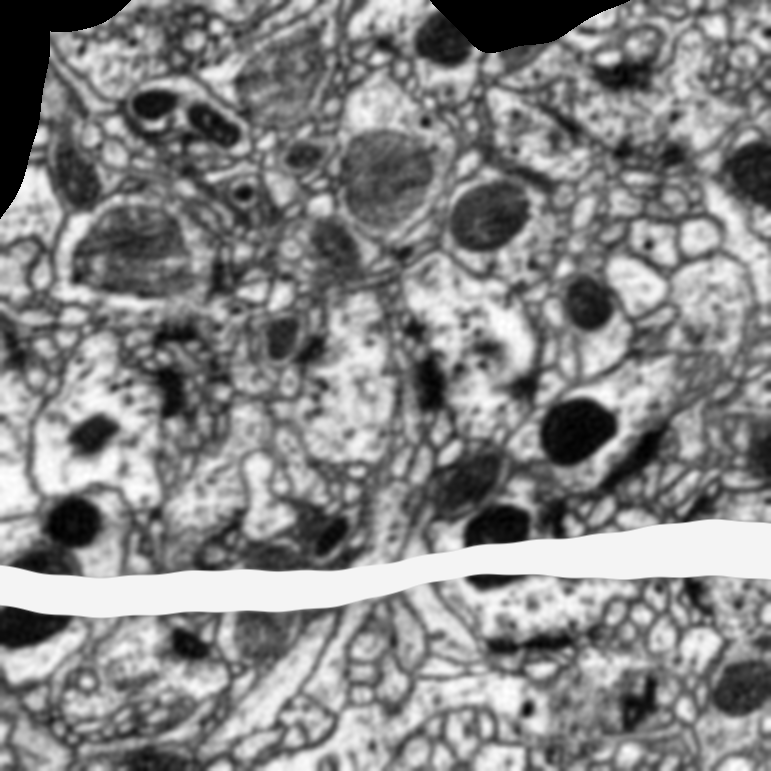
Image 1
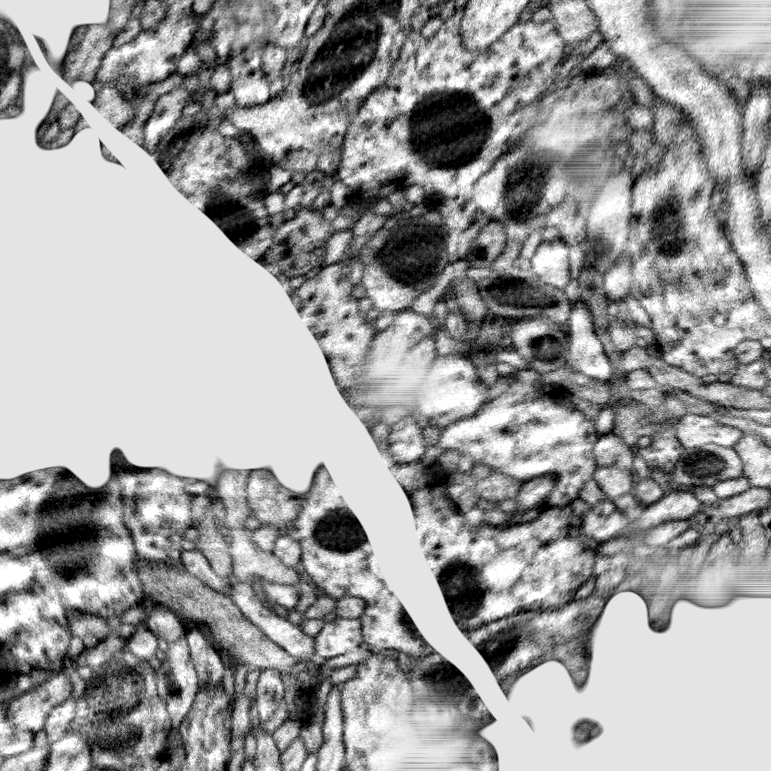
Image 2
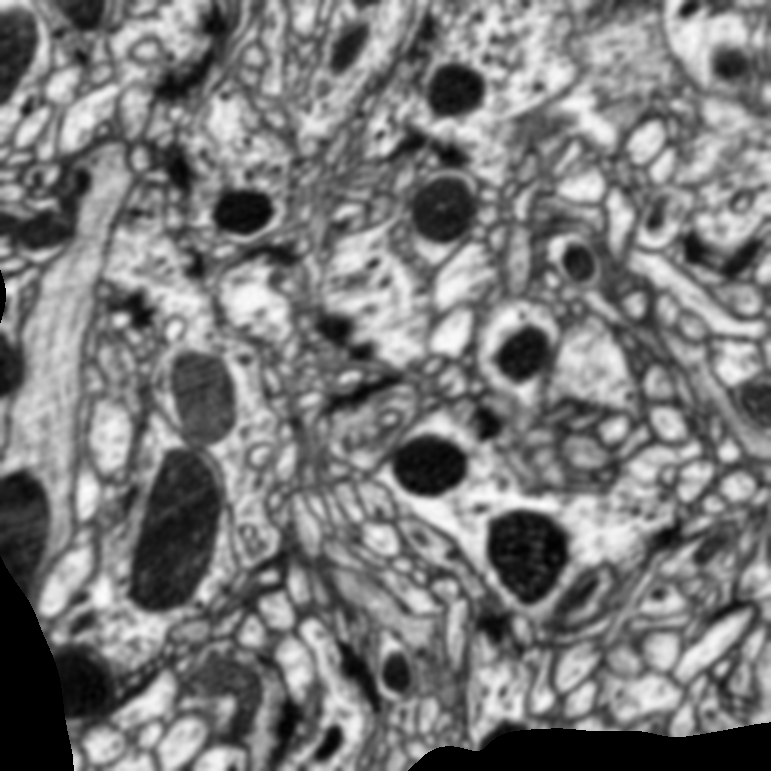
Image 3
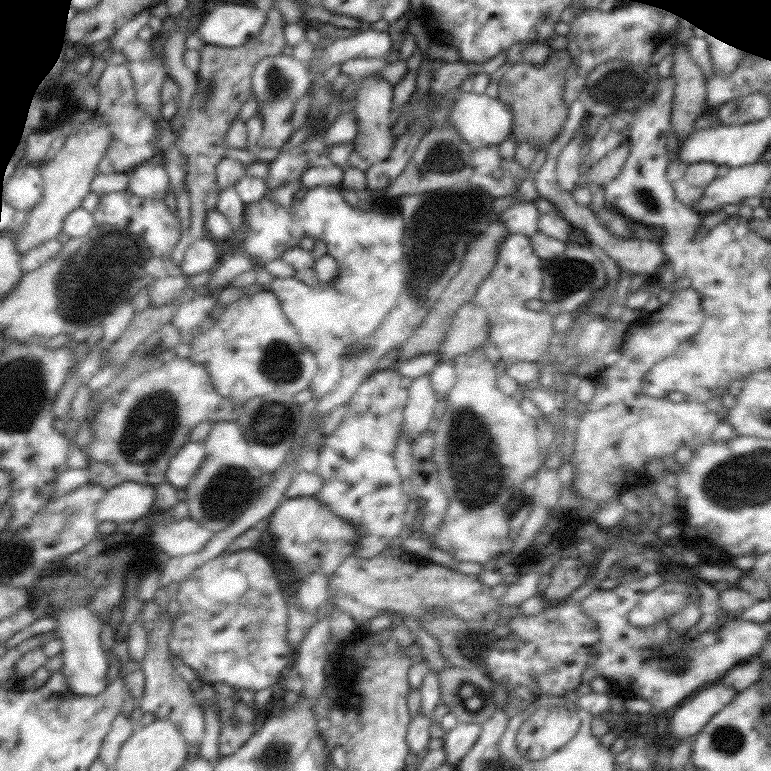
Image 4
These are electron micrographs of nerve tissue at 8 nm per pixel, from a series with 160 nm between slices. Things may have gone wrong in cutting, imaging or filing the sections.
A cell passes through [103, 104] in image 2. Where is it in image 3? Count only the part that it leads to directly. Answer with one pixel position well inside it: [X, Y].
[135, 109]

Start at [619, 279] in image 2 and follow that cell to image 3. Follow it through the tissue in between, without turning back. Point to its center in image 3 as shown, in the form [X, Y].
[661, 170]

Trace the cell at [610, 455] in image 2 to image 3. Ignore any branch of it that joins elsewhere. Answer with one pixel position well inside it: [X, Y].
[659, 384]

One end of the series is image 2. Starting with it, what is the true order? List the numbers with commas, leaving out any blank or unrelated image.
2, 3, 4, 1

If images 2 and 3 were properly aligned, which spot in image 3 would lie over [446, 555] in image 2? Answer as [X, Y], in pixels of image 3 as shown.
[506, 518]

